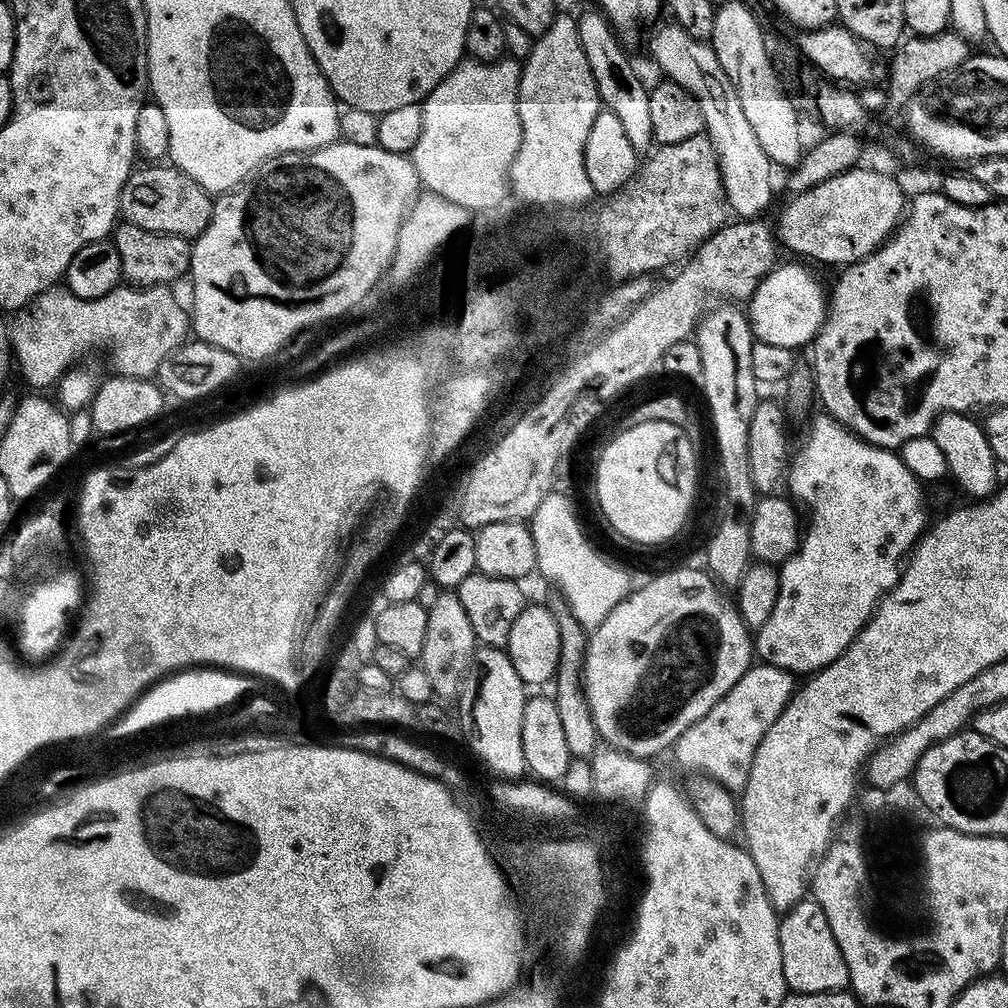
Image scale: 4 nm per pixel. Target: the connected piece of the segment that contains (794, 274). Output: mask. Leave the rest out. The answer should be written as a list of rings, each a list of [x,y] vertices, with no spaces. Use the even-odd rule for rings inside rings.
[[[784,262],[760,281],[747,305],[746,315],[756,340],[770,342],[770,346],[800,350],[803,344],[804,347],[811,345],[824,322],[826,292],[820,289],[819,282],[802,265]]]

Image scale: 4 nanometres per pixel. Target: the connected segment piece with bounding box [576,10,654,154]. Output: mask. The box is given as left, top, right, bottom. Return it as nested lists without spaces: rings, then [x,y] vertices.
[[[598,10],[591,11],[584,17],[581,15],[576,25],[578,38],[582,38],[582,51],[586,53],[586,62],[590,62],[590,74],[594,74],[594,86],[598,86],[600,103],[622,121],[626,138],[630,138],[630,146],[634,146],[637,154],[644,154],[644,151],[654,144],[650,126],[649,85],[644,85],[639,74],[632,69],[627,54],[616,38],[617,31],[608,18]]]

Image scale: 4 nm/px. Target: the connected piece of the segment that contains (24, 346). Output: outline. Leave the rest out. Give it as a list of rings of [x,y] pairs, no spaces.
[[[53,286],[47,288],[42,294],[38,294],[25,308],[19,308],[10,320],[10,352],[14,357],[14,364],[20,367],[20,372],[24,375],[24,380],[29,384],[29,389],[44,390],[40,388],[48,388],[59,382],[67,372],[73,371],[77,367],[76,364],[83,356],[105,356],[108,364],[112,367],[111,371],[117,376],[139,376],[141,378],[152,378],[159,373],[162,362],[165,358],[175,352],[181,344],[185,343],[190,336],[190,316],[182,305],[176,301],[176,296],[171,292],[168,286],[121,286],[110,290],[110,294],[106,294],[102,298],[94,298],[93,300],[83,300],[78,298],[78,294],[74,294],[66,286]]]

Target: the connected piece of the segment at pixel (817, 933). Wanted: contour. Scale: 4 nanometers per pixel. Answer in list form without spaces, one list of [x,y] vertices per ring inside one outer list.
[[[805,898],[780,920],[780,945],[782,946],[782,974],[784,983],[796,994],[842,992],[849,987],[846,958],[834,942],[834,930],[826,922],[826,914],[815,898]]]

